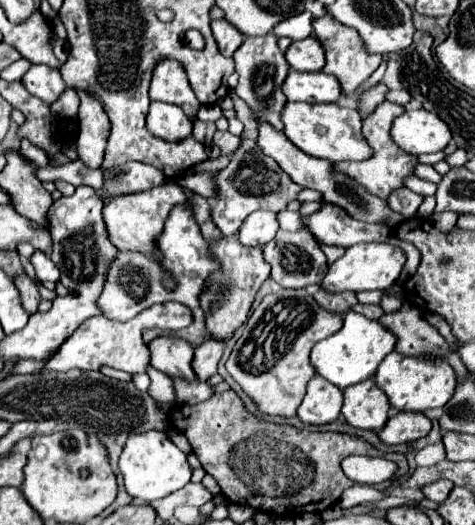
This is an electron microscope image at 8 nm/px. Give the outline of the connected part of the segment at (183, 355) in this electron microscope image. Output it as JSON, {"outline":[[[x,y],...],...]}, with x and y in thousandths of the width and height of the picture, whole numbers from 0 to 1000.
{"outline":[[[337,638],[312,653],[312,665],[320,672],[324,703],[366,714],[366,718],[383,718],[383,722],[413,722],[400,695],[408,665],[387,646]]]}

